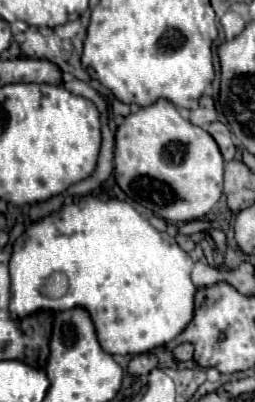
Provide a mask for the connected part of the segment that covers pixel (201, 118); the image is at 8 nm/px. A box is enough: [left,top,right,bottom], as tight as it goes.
[189,95,215,127]

